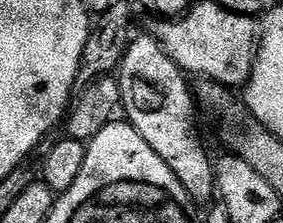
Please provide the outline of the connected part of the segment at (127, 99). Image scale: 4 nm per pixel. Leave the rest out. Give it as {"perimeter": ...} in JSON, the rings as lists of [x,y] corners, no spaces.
{"perimeter":[[[136,34],[128,42],[127,52],[119,63],[117,78],[121,89],[121,111],[126,122],[130,123],[145,142],[149,149],[173,169],[173,177],[181,181],[185,193],[195,200],[196,204],[210,204],[216,198],[215,163],[207,156],[201,140],[195,136],[195,111],[197,100],[193,94],[192,84],[188,76],[165,53],[154,35]]]}

